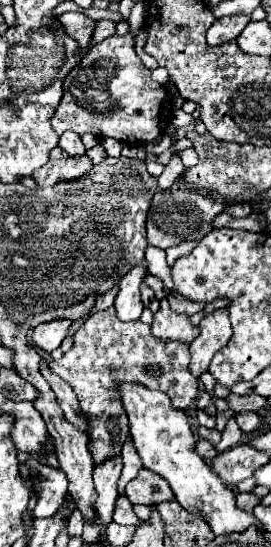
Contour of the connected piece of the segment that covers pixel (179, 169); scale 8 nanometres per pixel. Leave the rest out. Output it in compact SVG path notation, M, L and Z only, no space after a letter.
M177 152L171 156L171 160L169 160L169 164L165 166L165 170L163 170L163 174L157 178L157 182L159 182L159 188L169 188L181 174L183 174L183 170L185 170L185 166L181 164L181 158L177 156Z

